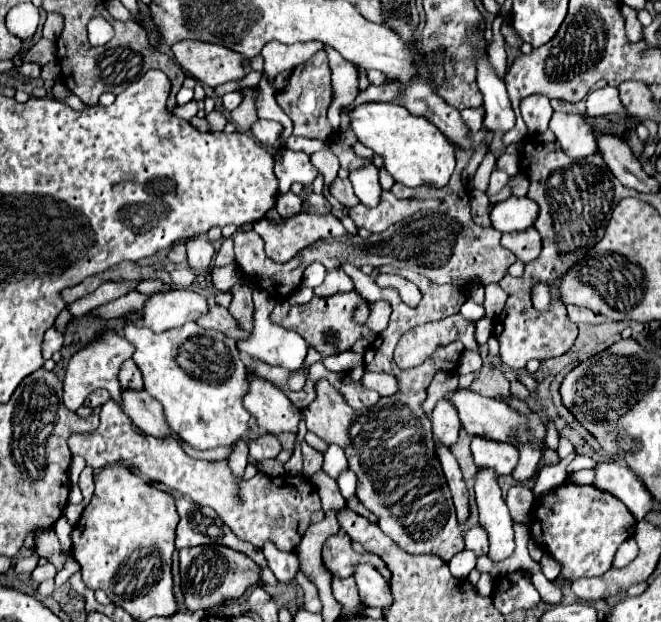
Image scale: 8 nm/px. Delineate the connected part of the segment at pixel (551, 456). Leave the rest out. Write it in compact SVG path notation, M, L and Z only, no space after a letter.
M546 448L546 450L542 452L542 460L540 460L538 468L536 468L536 476L532 478L532 482L538 478L538 470L540 470L544 464L550 464L550 466L554 466L554 464L558 464L558 462L560 462L560 456L558 456L558 452L556 452L556 450L552 450L552 448Z

